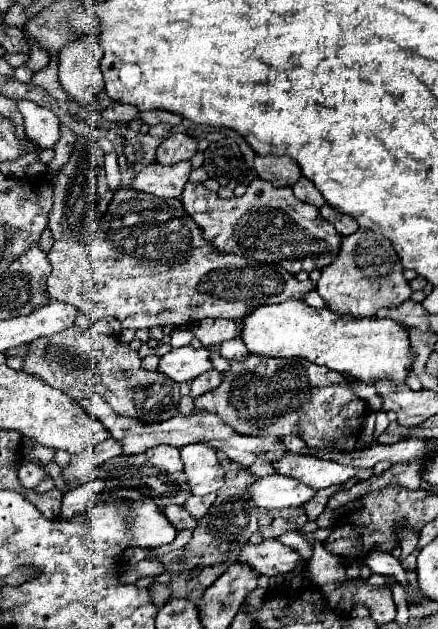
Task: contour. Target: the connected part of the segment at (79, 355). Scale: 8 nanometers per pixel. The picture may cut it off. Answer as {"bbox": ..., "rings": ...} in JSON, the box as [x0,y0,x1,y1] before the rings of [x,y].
{"bbox":[21,327,179,421],"rings":[[[69,327],[67,331],[61,331],[59,335],[53,337],[43,337],[27,343],[27,353],[23,355],[23,367],[21,371],[29,375],[39,375],[47,385],[67,393],[71,399],[81,399],[91,393],[101,395],[119,415],[143,419],[143,421],[167,421],[169,417],[177,415],[177,405],[179,405],[179,385],[169,379],[167,375],[159,371],[147,371],[141,365],[141,357],[137,351],[133,351],[129,345],[121,343],[117,337],[107,337],[107,335],[95,335],[89,337],[89,331],[83,327]]]}

